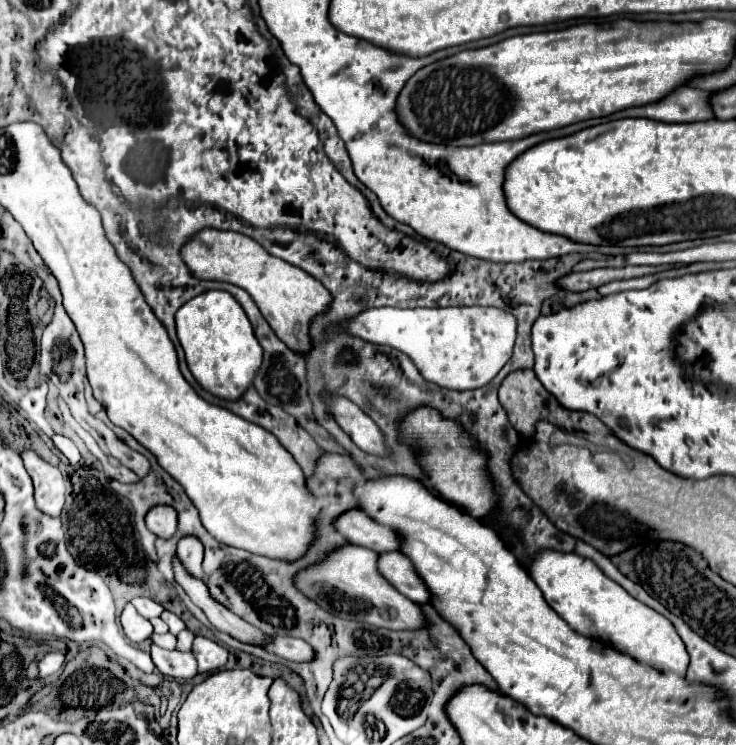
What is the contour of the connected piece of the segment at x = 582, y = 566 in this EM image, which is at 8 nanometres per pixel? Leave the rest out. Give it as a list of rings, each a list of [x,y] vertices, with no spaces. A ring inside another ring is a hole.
[[[542,551],[530,565],[530,575],[542,589],[548,605],[578,633],[610,643],[642,663],[650,663],[658,671],[674,671],[686,675],[688,653],[674,625],[648,605],[634,599],[616,581],[606,577],[592,559],[572,555],[556,555]]]

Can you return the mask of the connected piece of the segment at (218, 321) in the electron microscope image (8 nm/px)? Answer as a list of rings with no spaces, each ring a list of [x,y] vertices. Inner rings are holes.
[[[206,291],[190,299],[176,313],[176,329],[188,367],[206,391],[232,401],[252,385],[264,353],[244,309],[230,293]]]

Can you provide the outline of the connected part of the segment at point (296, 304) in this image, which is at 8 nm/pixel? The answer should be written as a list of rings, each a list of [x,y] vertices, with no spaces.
[[[202,229],[182,249],[184,263],[198,279],[226,281],[242,287],[254,299],[254,303],[258,305],[274,333],[292,351],[296,351],[298,355],[306,355],[312,349],[310,323],[316,315],[326,313],[332,303],[330,291],[318,279],[314,279],[300,267],[294,267],[278,257],[272,257],[254,239],[234,231]]]

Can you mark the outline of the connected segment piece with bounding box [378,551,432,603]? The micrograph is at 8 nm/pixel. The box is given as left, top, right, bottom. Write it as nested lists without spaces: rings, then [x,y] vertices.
[[[400,551],[382,553],[378,561],[378,569],[402,595],[412,599],[414,603],[430,603],[432,599],[430,589],[420,579],[412,561],[404,553]]]

